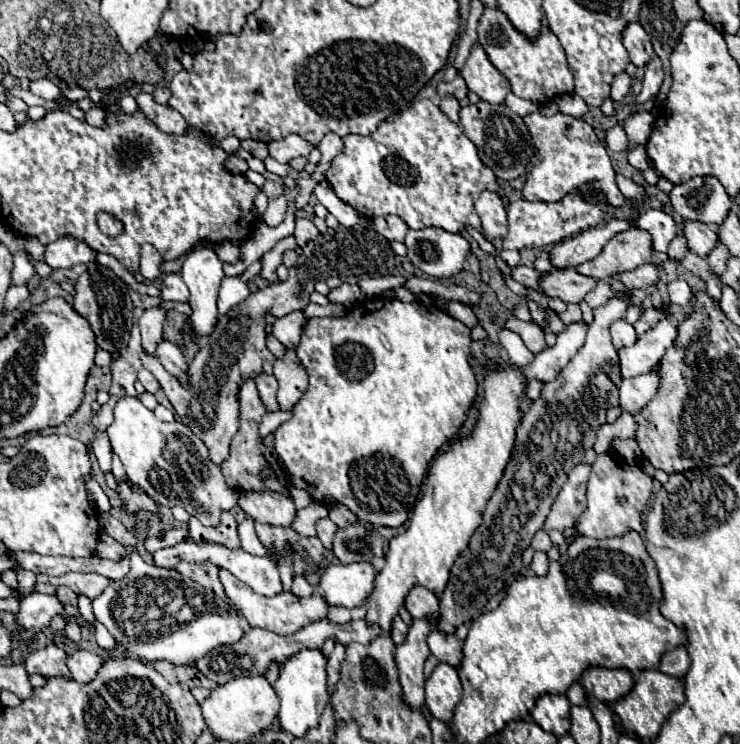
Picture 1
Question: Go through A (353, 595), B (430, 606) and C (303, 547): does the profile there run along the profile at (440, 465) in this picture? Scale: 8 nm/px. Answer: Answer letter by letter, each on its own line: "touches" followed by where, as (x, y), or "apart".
A: touches (373, 584)
B: touches (421, 585)
C: apart

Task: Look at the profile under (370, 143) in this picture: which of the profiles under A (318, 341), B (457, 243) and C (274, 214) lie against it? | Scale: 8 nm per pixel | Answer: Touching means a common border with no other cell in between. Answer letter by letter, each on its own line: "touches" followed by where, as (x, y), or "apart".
A: apart
B: touches (436, 227)
C: apart

